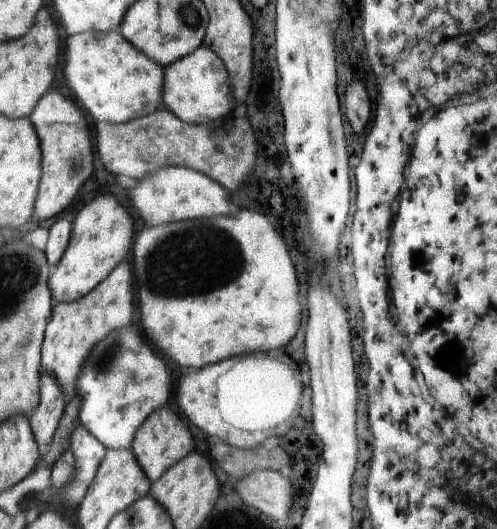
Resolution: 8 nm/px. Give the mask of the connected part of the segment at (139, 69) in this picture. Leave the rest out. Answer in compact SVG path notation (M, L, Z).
M87 31L68 35L63 74L76 101L95 121L119 124L159 109L164 89L164 67L137 50L120 32Z

